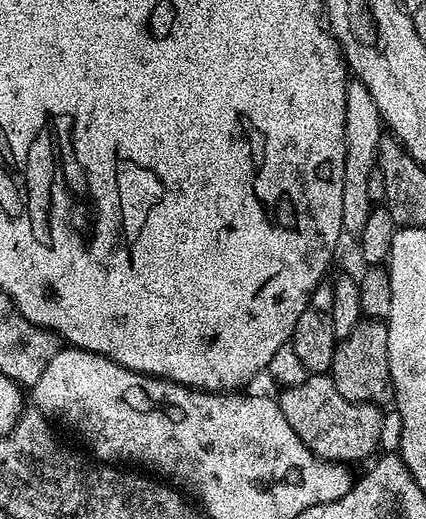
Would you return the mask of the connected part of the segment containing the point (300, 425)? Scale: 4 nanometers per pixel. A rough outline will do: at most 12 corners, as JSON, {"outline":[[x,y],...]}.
{"outline":[[332,375],[279,396],[281,413],[320,460],[368,461],[382,409],[347,402]]}

